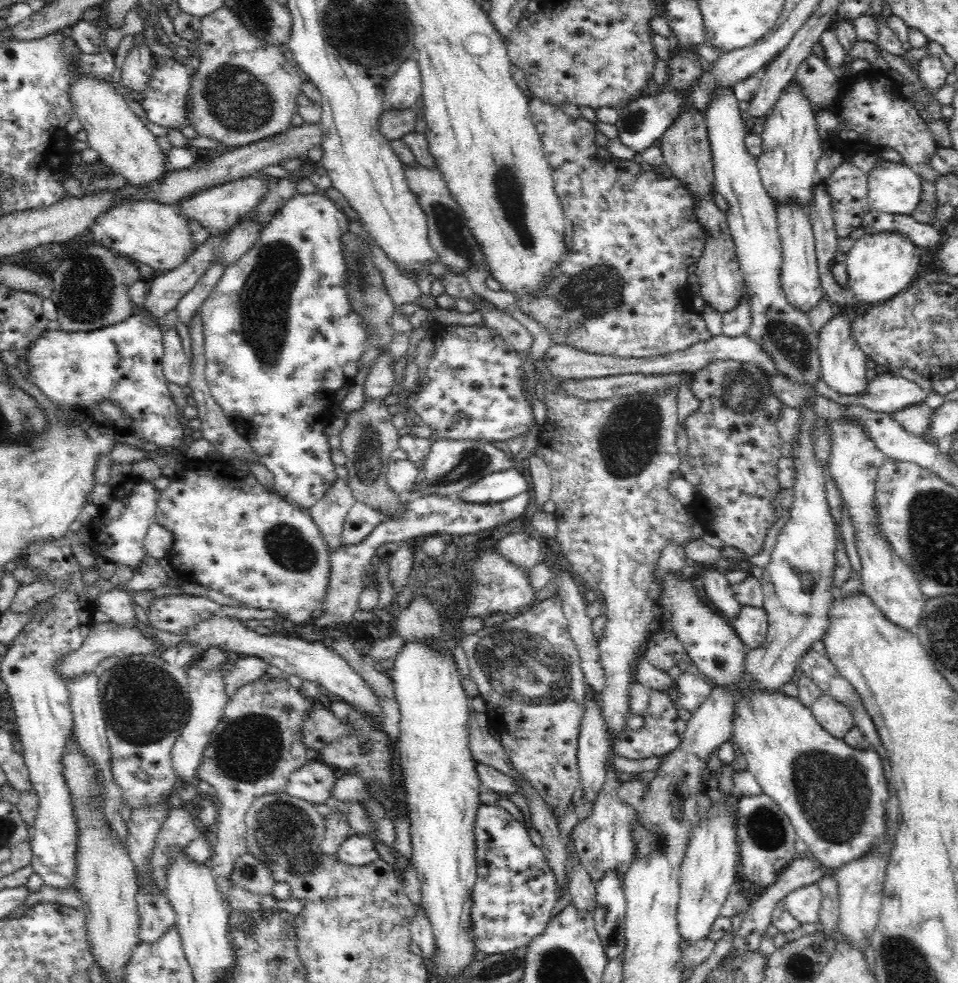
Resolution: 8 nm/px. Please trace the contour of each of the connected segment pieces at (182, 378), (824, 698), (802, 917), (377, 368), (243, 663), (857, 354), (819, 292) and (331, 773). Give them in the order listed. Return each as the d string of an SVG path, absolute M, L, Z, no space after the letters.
M176 328L163 332L164 356L162 358L163 374L168 382L180 387L189 386L191 364L184 354L181 338Z
M822 693L810 709L818 724L838 740L845 740L850 728L855 726L852 713L829 694Z
M816 883L790 892L783 901L796 920L802 924L810 924L810 922L819 922L821 898L821 891Z
M387 352L381 353L370 366L362 388L366 399L380 400L390 395L395 384L392 360Z
M257 656L237 657L231 671L224 676L224 691L228 697L234 694L240 685L259 679L268 670L268 663Z
M846 311L836 312L826 326L818 333L818 352L821 367L822 380L828 386L841 395L858 396L864 394L864 388L868 383L866 377L866 354L861 350L851 332L852 315Z
M784 204L775 206L775 211L779 240L783 250L780 285L784 289L788 303L807 314L820 299L826 298L820 284L812 224L806 211L804 211L804 207Z
M318 757L308 759L300 770L288 776L286 793L291 797L307 800L324 809L328 798L332 797L332 788L339 775Z

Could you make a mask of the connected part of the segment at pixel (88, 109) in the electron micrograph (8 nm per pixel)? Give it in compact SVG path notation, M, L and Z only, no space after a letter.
M76 77L69 84L69 99L74 117L88 133L89 147L98 152L99 159L114 174L122 175L130 185L143 187L170 171L164 164L164 154L156 143L156 137L130 110L126 94L118 93L110 79Z

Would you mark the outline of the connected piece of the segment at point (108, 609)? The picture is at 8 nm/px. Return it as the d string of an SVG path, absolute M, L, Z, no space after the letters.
M112 589L101 592L97 598L97 609L102 611L112 622L128 628L137 628L135 612L132 606L132 597L128 590Z

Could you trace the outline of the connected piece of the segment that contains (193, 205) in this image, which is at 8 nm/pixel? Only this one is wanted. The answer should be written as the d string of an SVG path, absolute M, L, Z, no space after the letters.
M258 175L221 184L196 193L192 198L178 201L179 212L185 218L197 220L208 232L210 237L225 235L244 215L248 215L268 192L267 184Z

